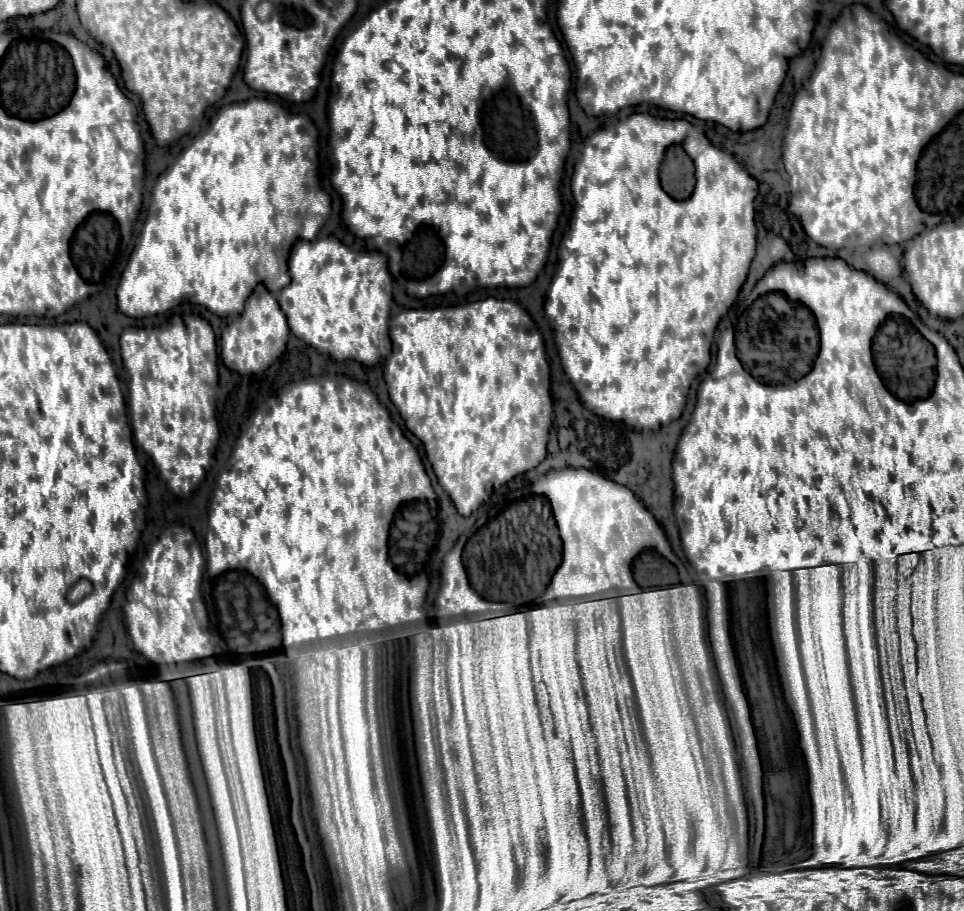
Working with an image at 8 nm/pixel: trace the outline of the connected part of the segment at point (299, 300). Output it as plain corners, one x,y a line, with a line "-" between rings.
333,236
316,241
298,241
288,259
292,283
276,299
288,319
292,335
318,353
338,361
358,361
366,367
380,363
390,353
388,315
392,305
392,277
386,255
354,253

